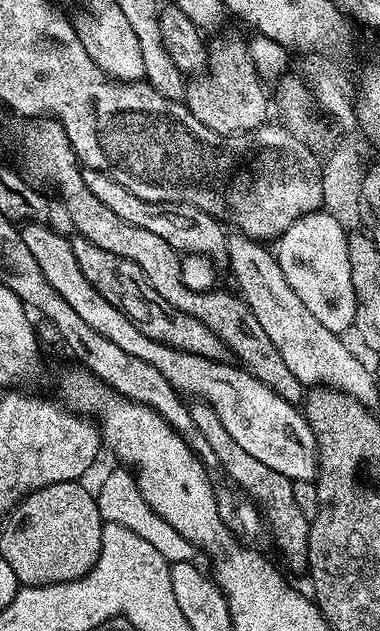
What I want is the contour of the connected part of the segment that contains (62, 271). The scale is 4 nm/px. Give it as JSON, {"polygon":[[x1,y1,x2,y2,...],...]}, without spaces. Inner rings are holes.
{"polygon":[[46,221,27,222,21,228,24,245,31,250,32,257,35,257,48,283,96,333,115,342,124,353,140,357,140,361,148,361,148,365,152,365,179,395,201,401,214,411,216,417,220,417,220,425,228,429,232,441,241,445,250,456,256,457,256,461,268,465,268,469,276,469,276,473,284,473,284,477,292,481,317,480,318,442,305,414,295,404,284,401,284,397,268,389,264,381,257,379,241,365,205,359,187,351,178,351,160,341,152,341,152,337,144,337,144,333,136,329,131,319,122,310,116,309,84,276,76,259,73,242,60,232,53,231,48,224]]}

